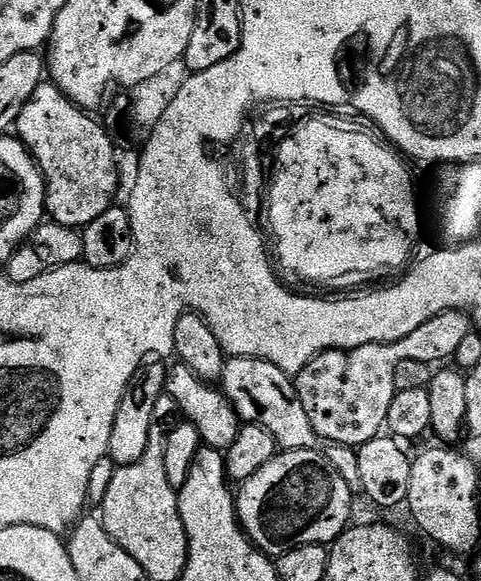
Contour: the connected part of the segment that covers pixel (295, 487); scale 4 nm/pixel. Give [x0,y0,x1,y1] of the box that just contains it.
[236,450,352,556]

